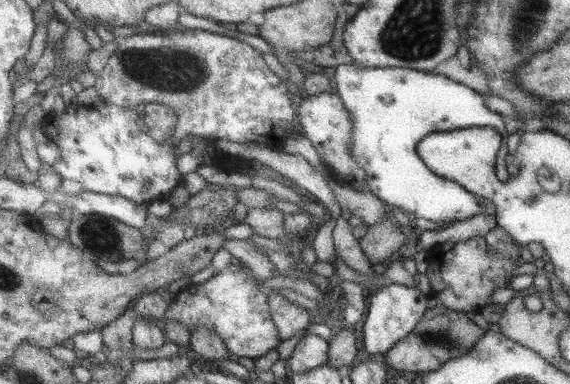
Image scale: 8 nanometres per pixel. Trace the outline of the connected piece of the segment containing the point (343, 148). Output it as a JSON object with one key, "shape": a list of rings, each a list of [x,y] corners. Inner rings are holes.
{"shape":[[[335,90],[324,91],[316,95],[308,95],[303,93],[297,104],[295,112],[299,125],[304,130],[303,134],[311,145],[317,151],[319,158],[326,166],[326,170],[330,170],[334,174],[337,184],[341,187],[349,187],[359,192],[369,190],[367,182],[365,182],[365,172],[363,168],[351,158],[349,152],[349,135],[351,135],[351,118],[349,112],[345,110],[339,95]]]}

